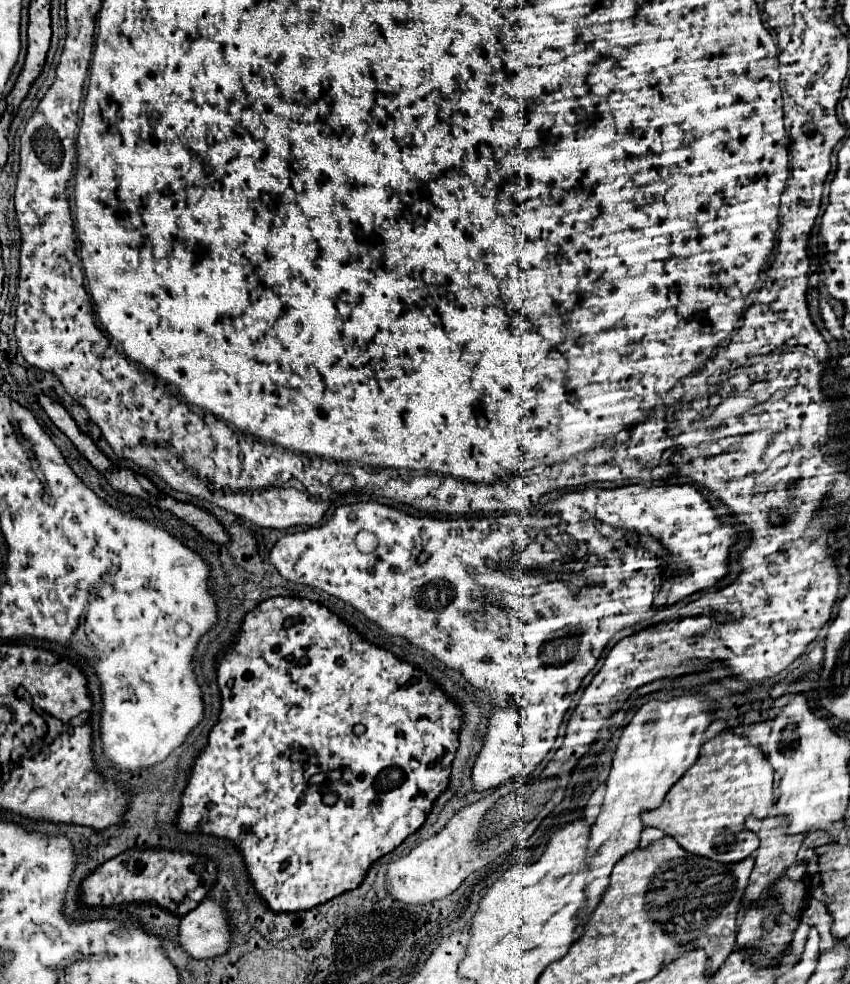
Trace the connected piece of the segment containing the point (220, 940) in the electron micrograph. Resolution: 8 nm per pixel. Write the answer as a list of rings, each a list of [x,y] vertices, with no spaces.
[[[205,899],[179,925],[179,943],[195,959],[225,955],[231,947],[229,911],[215,899]]]

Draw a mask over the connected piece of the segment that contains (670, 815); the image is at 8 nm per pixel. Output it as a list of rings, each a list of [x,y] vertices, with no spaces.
[[[721,731],[719,735],[715,735],[709,743],[701,747],[697,763],[681,777],[679,783],[675,783],[675,787],[671,787],[661,807],[647,811],[643,815],[643,825],[657,827],[665,835],[675,837],[677,843],[693,855],[701,855],[719,863],[737,863],[741,859],[751,857],[751,853],[745,855],[739,849],[747,847],[747,851],[755,851],[759,845],[759,841],[751,841],[751,839],[747,841],[743,837],[743,833],[747,831],[743,821],[749,815],[757,819],[765,819],[771,815],[771,807],[773,807],[773,767],[769,765],[767,757],[761,753],[759,747],[753,747],[747,741],[747,737],[739,737],[731,731]]]

